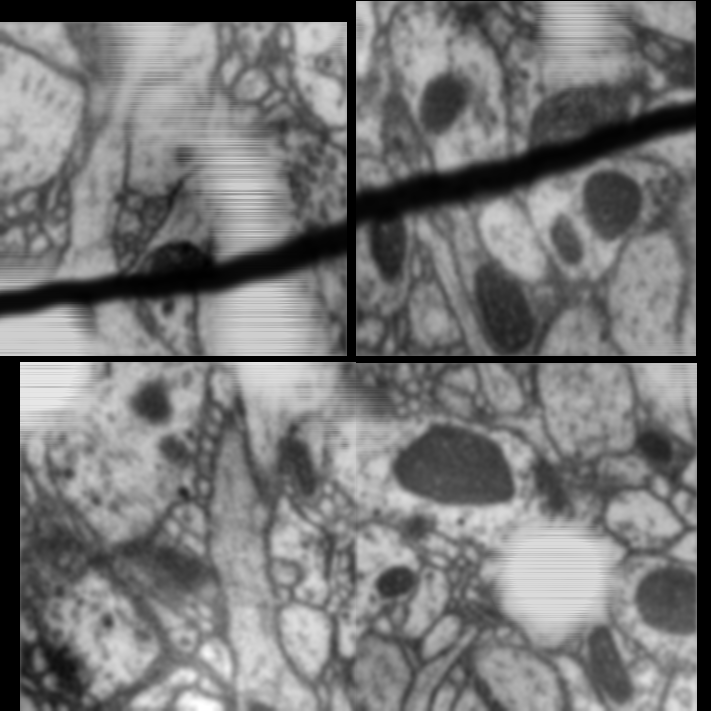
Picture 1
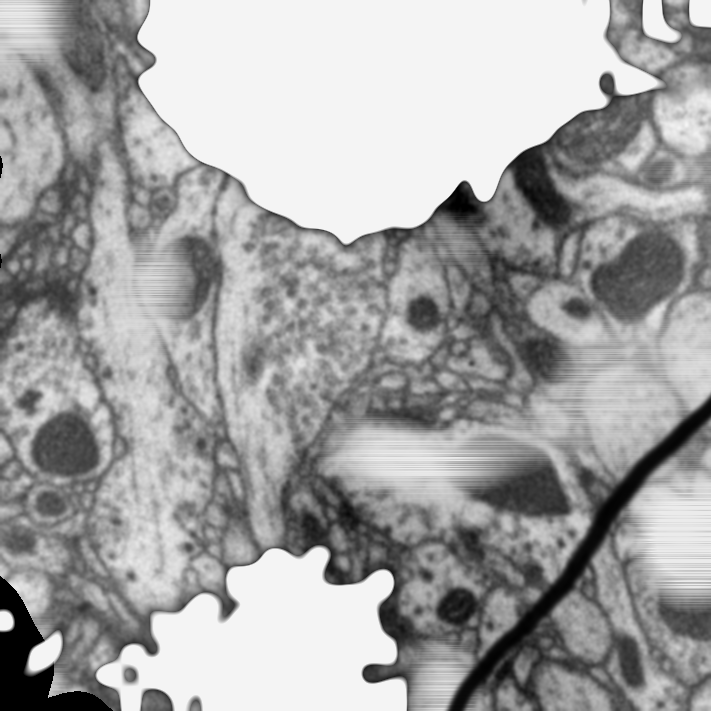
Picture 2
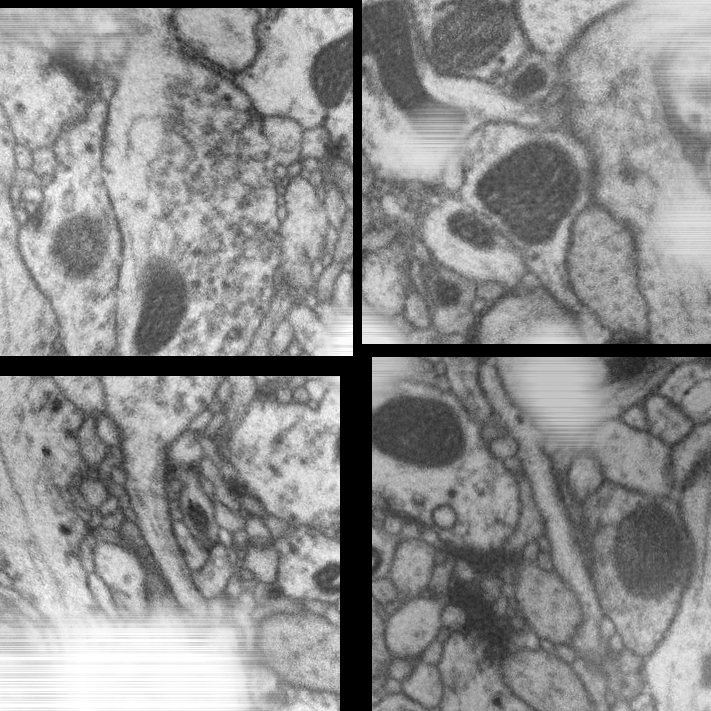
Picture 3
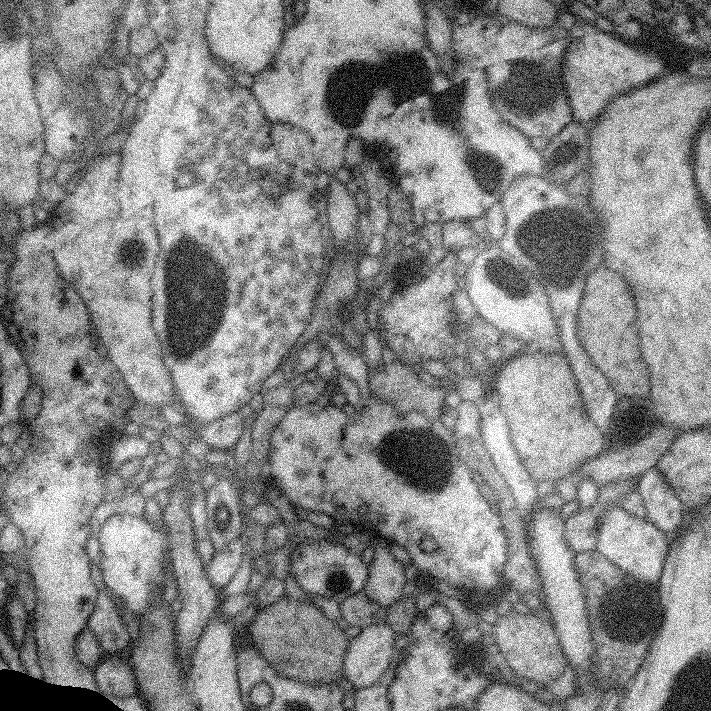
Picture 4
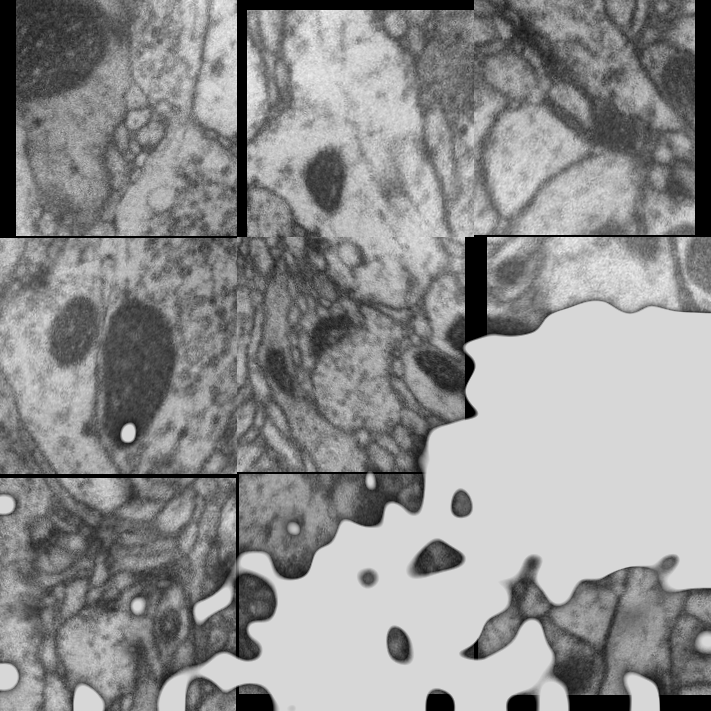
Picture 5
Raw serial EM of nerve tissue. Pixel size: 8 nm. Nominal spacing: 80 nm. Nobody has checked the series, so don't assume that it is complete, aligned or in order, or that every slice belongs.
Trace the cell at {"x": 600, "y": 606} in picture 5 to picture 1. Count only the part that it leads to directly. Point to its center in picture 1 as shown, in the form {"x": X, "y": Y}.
{"x": 636, "y": 514}

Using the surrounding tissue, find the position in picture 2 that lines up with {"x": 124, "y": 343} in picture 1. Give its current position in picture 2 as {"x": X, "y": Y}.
{"x": 161, "y": 406}

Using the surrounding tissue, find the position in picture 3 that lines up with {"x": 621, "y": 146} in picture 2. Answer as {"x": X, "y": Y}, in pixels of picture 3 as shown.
{"x": 498, "y": 53}

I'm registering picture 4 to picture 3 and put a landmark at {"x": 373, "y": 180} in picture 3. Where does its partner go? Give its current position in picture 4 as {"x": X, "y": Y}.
{"x": 414, "y": 218}

